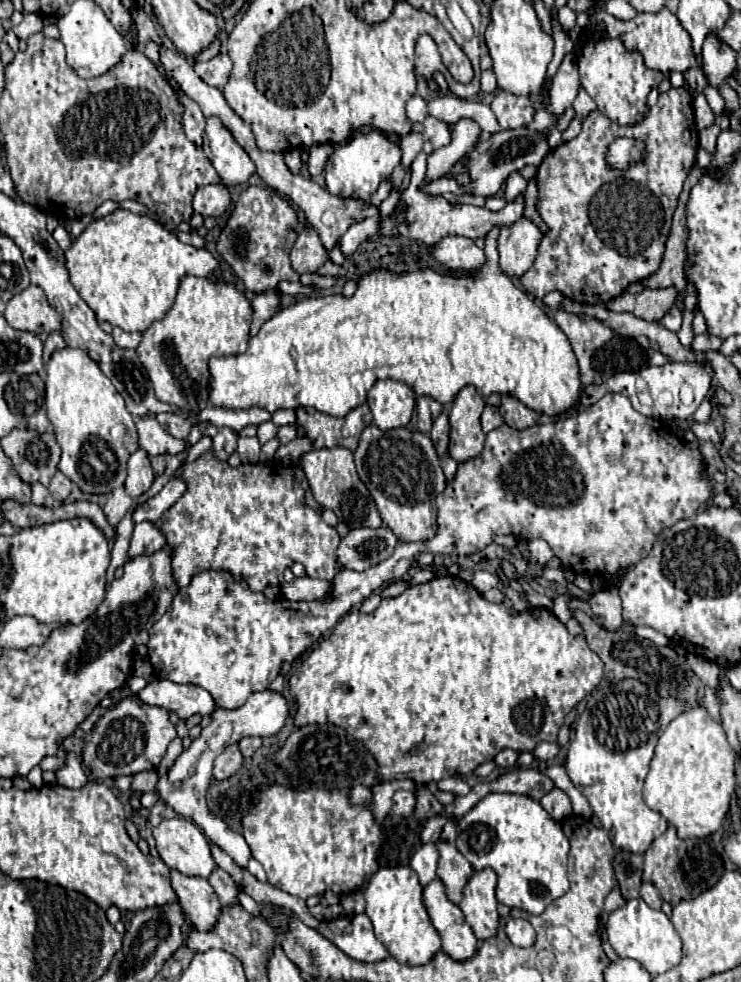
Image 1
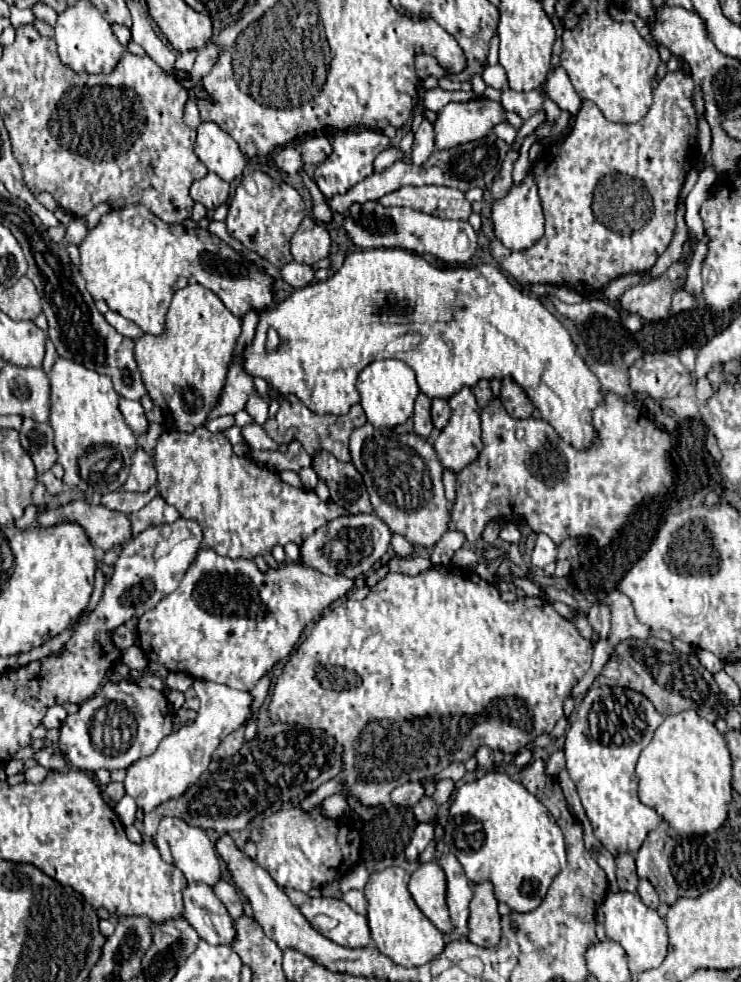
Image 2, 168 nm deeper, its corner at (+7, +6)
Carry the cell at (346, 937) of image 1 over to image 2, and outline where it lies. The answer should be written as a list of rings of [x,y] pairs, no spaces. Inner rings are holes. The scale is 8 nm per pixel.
[[[307,898],[305,904],[299,906],[301,914],[311,922],[315,914],[327,914],[331,918],[335,918],[339,924],[325,932],[325,936],[329,940],[333,940],[339,946],[347,946],[347,948],[363,948],[371,942],[371,934],[369,934],[369,926],[367,926],[367,918],[357,914],[355,910],[351,910],[343,900],[339,898]]]

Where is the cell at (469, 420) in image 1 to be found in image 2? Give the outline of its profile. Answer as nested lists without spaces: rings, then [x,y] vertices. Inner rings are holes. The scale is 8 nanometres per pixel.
[[[463,388],[461,392],[453,394],[449,398],[449,406],[451,406],[451,420],[449,424],[439,432],[439,436],[435,438],[435,452],[439,462],[443,464],[443,468],[451,470],[451,472],[461,472],[467,464],[471,464],[475,460],[475,456],[479,456],[479,452],[483,450],[483,442],[481,442],[481,408],[475,400],[475,394],[471,392],[471,388]]]

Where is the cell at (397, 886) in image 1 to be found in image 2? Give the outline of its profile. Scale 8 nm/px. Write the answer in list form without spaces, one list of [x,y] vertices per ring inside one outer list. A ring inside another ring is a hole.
[[[385,868],[383,872],[371,874],[365,886],[365,896],[369,902],[369,930],[375,946],[381,954],[391,958],[399,966],[423,966],[439,956],[445,948],[445,934],[423,916],[419,906],[415,904],[411,892],[407,890],[409,872],[403,868]]]

